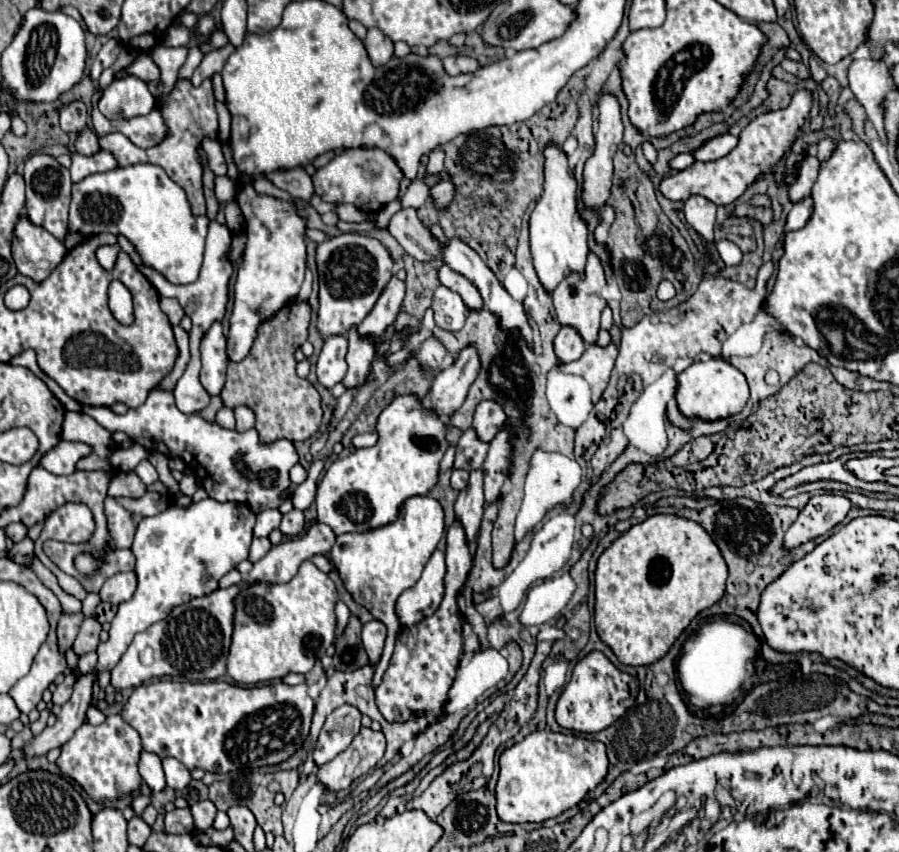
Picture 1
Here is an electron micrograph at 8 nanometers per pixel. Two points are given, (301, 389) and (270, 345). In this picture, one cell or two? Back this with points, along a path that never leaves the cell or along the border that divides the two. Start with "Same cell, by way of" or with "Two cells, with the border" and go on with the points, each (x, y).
Same cell, by way of (273, 354)

